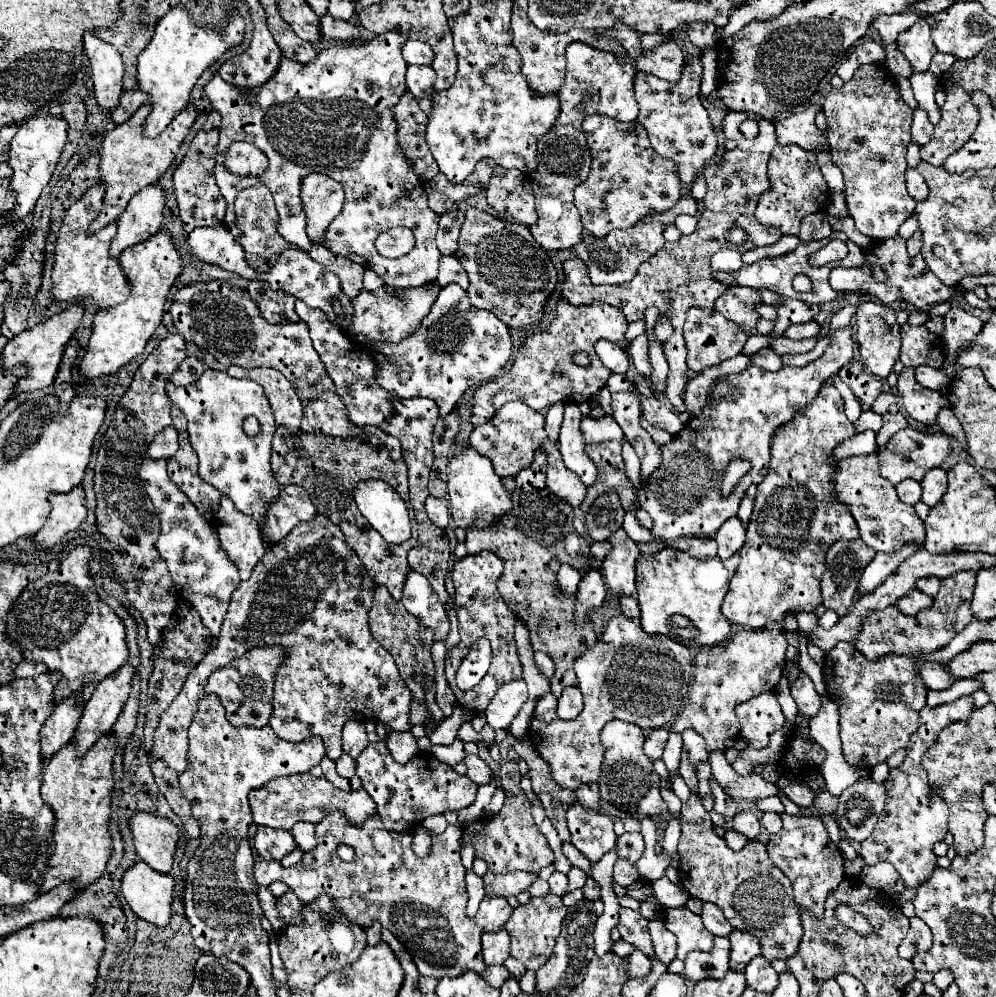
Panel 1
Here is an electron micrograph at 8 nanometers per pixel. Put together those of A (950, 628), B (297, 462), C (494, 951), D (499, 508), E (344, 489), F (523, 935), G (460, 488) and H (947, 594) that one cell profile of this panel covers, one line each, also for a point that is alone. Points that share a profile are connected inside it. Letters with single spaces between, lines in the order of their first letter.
A H
B E
C
D G
F

